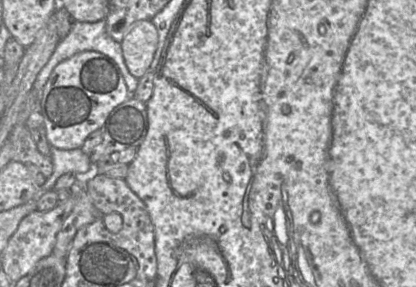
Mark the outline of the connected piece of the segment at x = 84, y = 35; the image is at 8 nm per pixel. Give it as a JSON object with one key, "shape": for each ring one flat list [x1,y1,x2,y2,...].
{"shape":[[105,19,96,22,74,21,69,34,57,45,48,62,39,72,34,83,34,91,42,92,54,68,62,61,83,51,95,51,112,59,123,75,128,91,133,94,138,79,128,70,119,42,106,31]]}

